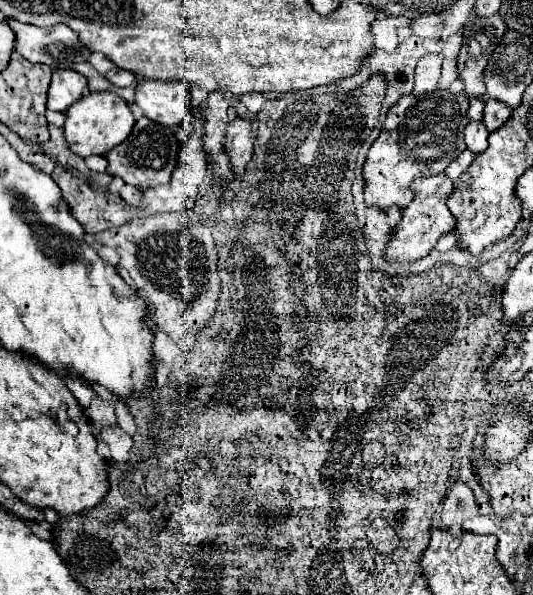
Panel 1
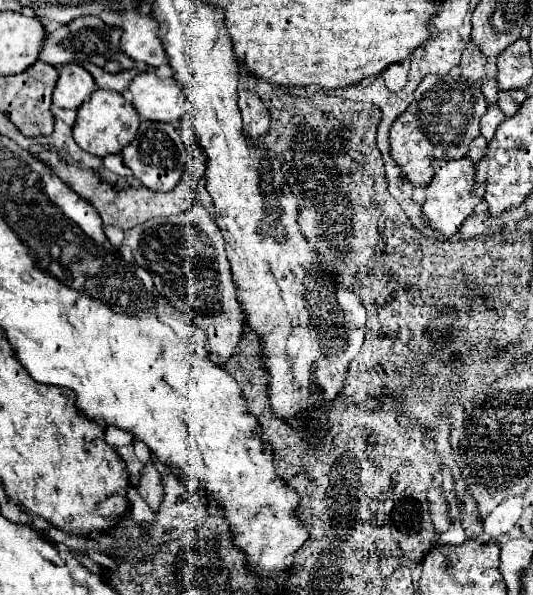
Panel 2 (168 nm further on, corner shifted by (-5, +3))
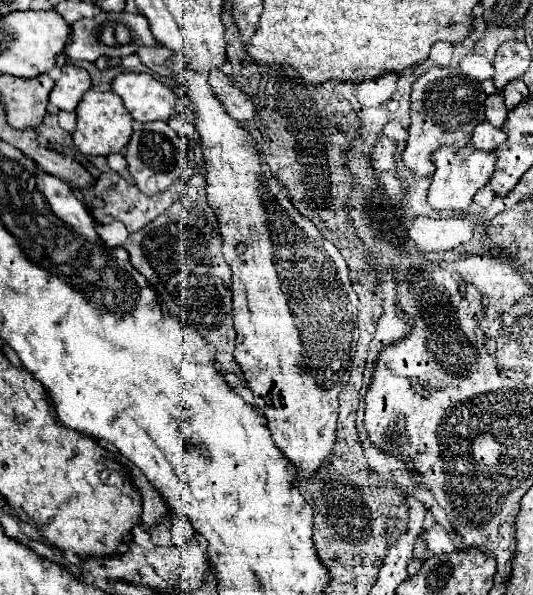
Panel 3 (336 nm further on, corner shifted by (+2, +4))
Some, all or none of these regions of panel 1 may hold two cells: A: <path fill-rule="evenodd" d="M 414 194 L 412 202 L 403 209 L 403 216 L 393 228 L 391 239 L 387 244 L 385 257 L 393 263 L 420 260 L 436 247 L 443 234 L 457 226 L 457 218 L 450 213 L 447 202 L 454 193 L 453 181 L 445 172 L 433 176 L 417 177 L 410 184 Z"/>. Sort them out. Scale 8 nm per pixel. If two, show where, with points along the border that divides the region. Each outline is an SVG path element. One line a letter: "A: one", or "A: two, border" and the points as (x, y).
A: one

